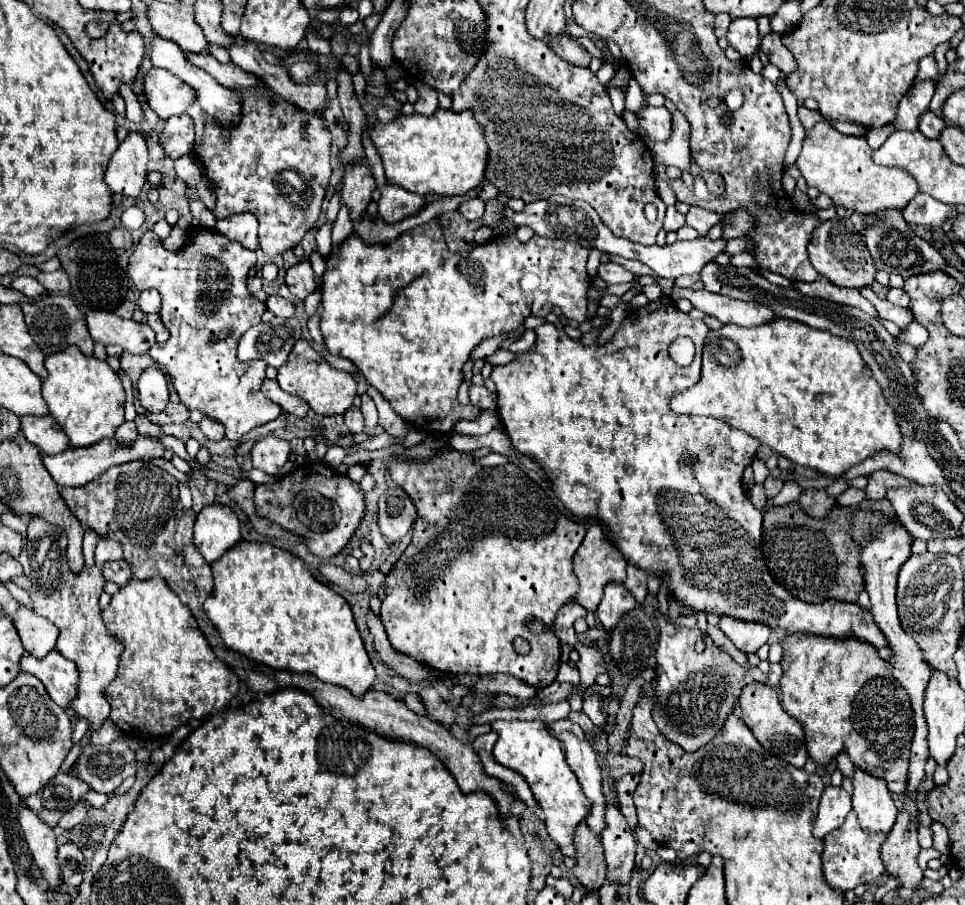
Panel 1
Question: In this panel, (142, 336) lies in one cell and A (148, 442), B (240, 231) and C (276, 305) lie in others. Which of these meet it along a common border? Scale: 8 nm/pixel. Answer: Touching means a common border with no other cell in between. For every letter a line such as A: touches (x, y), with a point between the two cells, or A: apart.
A: apart
B: apart
C: apart

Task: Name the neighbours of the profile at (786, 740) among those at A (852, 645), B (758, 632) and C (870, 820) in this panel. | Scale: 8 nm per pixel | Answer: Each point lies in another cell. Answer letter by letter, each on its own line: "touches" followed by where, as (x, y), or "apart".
A: touches (796, 719)
B: apart
C: apart

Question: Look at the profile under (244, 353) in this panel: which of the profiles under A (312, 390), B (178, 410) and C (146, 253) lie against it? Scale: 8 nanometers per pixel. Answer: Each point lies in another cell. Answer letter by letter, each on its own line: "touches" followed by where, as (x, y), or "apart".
A: touches (290, 352)
B: apart
C: touches (237, 345)

